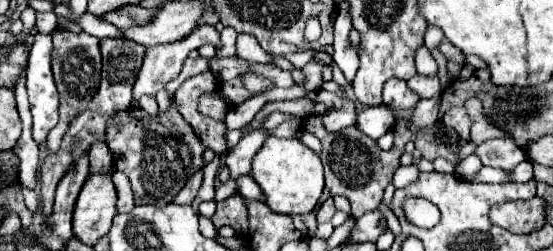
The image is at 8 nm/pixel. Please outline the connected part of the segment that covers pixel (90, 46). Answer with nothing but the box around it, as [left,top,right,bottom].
[48,32,100,154]

